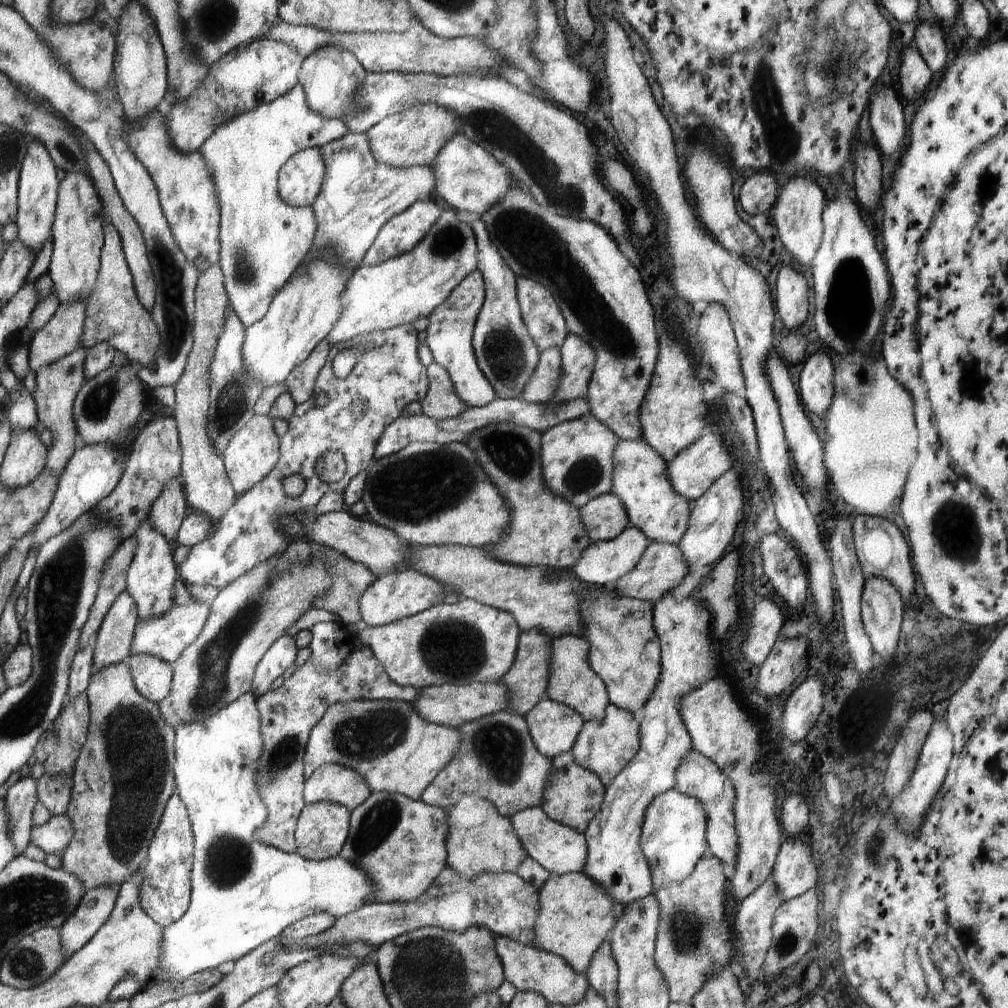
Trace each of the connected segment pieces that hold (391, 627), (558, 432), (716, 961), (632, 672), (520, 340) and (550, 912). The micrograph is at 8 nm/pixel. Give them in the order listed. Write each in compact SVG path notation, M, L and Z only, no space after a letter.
M461 597L454 604L432 606L422 613L403 618L384 626L361 625L358 630L359 639L369 645L376 658L383 663L387 674L400 686L428 688L443 684L464 686L471 682L496 682L510 672L515 658L518 656L519 637L522 630L515 616L474 599Z
M591 413L586 416L560 422L544 431L542 435L543 478L548 487L560 498L582 508L595 498L613 489L615 454L619 436Z
M712 856L699 861L691 876L682 882L672 882L652 893L659 902L662 915L655 962L669 983L671 1002L691 1006L712 974L730 964L732 942L730 928L724 918L724 884L726 878L720 868L720 859Z
M592 585L580 590L580 598L584 598L583 637L591 644L589 661L607 685L610 703L640 715L655 693L663 672L662 644L654 627L654 606L646 600L613 595L606 590L600 590L597 595L594 592Z
M480 216L470 219L479 241L479 268L483 271L486 298L474 327L474 356L482 374L485 374L488 382L495 387L496 398L520 399L539 366L541 353L523 320L516 284L518 276L503 258L483 219Z
M583 872L562 876L551 873L538 892L541 909L536 921L534 944L539 949L560 955L580 974L586 972L600 946L610 940L612 929L623 917L625 906L622 902L616 902L604 886Z

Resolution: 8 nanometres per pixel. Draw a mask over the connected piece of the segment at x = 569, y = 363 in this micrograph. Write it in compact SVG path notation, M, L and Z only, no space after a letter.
M568 333L568 338L559 350L562 352L563 380L552 401L574 400L586 397L590 388L592 373L595 372L597 352L590 343L579 335Z

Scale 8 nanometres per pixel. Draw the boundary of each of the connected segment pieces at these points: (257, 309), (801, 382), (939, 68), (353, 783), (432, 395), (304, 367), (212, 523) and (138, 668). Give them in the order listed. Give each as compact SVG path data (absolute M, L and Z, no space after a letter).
M298 84L290 93L275 101L264 103L250 113L234 117L216 130L216 134L201 148L204 158L212 166L212 174L219 187L220 204L223 207L221 238L223 252L221 264L227 278L227 289L231 295L231 308L242 319L245 327L262 320L276 293L288 282L303 264L310 252L318 232L318 220L313 207L292 207L278 194L278 173L280 167L296 153L307 148L322 148L350 132L344 119L324 118L312 111L306 98L306 91Z
M820 348L822 352L816 352L812 356L808 356L804 366L798 373L797 385L800 387L800 398L803 398L804 406L808 407L809 414L812 416L824 416L831 408L832 401L835 396L835 372L830 358L824 354L824 348Z
M922 22L922 26L916 30L913 46L918 49L932 74L938 79L943 74L946 60L948 60L944 34L940 32L940 28L934 24Z
M338 764L320 766L310 775L303 789L307 804L334 802L348 807L350 811L370 796L371 788L363 775L351 767Z
M438 363L428 366L431 379L431 390L421 402L422 413L430 418L446 420L456 418L467 410L467 403L459 397L455 383L445 367Z
M327 338L319 342L318 348L311 353L311 356L303 362L302 365L296 366L286 380L289 393L292 395L295 404L302 404L310 397L314 396L315 382L322 367L328 360L328 351L332 343Z
M192 510L184 521L183 528L180 529L178 545L190 546L192 549L209 538L216 536L218 522L212 516Z
M140 654L126 660L131 664L139 691L159 705L170 696L175 685L175 667L163 658Z

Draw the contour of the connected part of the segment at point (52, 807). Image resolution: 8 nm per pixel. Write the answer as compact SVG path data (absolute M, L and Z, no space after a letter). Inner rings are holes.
M48 774L39 781L39 797L54 817L66 816L73 799L75 774Z

